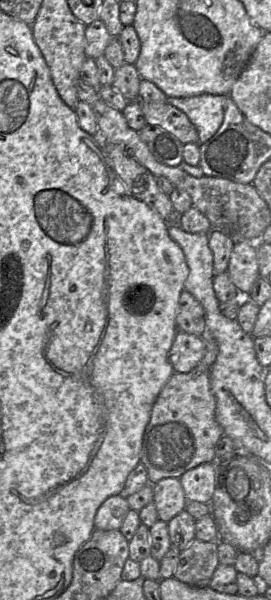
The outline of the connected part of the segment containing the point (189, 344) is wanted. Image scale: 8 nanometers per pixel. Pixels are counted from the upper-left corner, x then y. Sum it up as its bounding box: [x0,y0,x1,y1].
[169,331,206,373]

